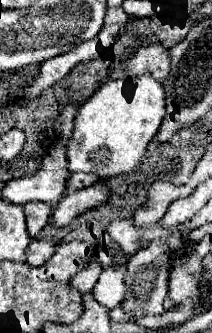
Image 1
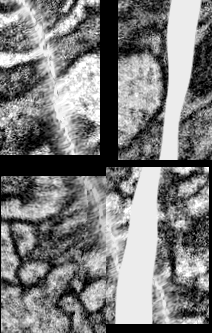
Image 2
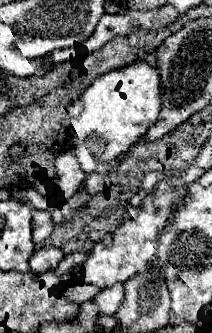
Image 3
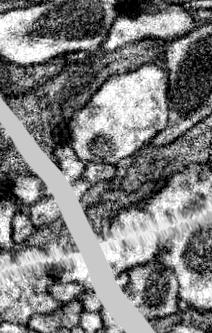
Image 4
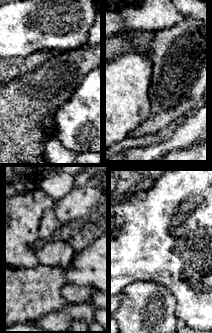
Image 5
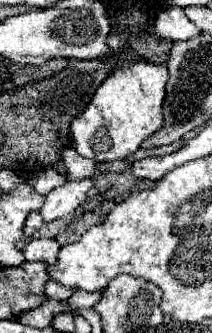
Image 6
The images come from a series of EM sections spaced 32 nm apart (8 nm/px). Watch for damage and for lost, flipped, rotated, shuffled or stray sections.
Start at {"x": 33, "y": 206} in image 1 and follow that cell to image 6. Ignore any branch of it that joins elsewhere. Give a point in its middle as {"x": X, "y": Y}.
{"x": 33, "y": 225}

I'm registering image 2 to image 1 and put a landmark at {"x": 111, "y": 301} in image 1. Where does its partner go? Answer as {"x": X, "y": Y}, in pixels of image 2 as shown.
{"x": 97, "y": 305}

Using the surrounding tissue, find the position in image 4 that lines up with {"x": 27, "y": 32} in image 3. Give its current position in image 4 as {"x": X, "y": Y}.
{"x": 37, "y": 35}

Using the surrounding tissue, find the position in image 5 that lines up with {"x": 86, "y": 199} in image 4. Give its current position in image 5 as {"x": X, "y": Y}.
{"x": 98, "y": 204}

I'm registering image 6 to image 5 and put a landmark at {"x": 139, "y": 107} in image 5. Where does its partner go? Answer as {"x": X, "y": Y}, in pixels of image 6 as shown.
{"x": 153, "y": 119}

